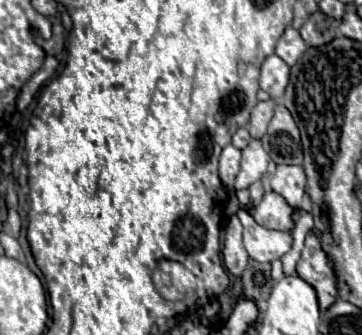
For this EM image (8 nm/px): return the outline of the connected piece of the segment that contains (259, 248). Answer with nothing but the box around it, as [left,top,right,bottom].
[237,211,293,263]

